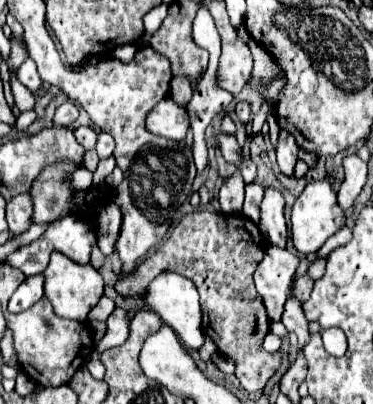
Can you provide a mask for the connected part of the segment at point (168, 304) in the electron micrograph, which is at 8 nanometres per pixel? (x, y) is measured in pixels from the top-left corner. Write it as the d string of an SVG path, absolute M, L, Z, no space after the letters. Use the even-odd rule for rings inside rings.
M165 272L165 274L159 274L147 288L145 296L143 296L145 304L155 312L159 314L181 338L181 342L185 342L187 348L195 348L199 350L205 342L205 336L203 336L203 330L201 330L201 306L199 306L199 294L193 286L193 282L189 282L187 278L179 276L179 274L173 274L173 272Z

